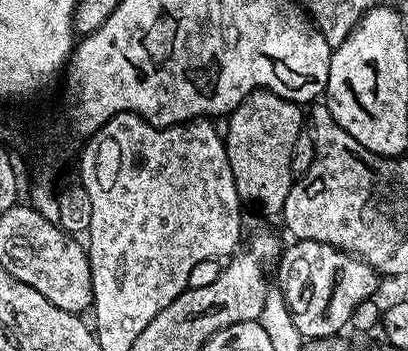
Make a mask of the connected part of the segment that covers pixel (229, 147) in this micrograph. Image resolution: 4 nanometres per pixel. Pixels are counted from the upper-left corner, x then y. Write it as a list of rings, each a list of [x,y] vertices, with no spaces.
[[[263,89],[247,95],[239,105],[227,116],[229,132],[223,138],[224,148],[230,161],[230,173],[234,173],[234,185],[238,189],[241,204],[253,207],[264,215],[279,216],[286,205],[286,197],[290,193],[294,176],[292,174],[292,154],[294,145],[300,139],[302,128],[305,126],[306,115],[302,112],[301,104],[291,103],[276,95],[273,91]]]

